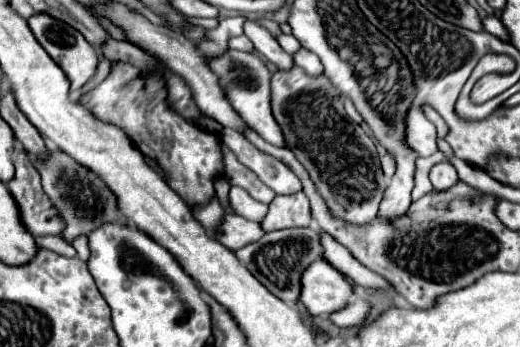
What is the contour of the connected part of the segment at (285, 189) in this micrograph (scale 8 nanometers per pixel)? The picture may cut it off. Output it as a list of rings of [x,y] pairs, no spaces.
[[[223,129],[221,139],[223,143],[227,143],[227,147],[231,147],[231,151],[235,151],[237,159],[277,195],[291,195],[301,189],[301,181],[293,175],[293,171],[289,171],[287,165],[279,163],[279,159],[275,159],[273,155],[263,155],[263,151],[251,147],[251,143],[247,143],[241,133]]]

